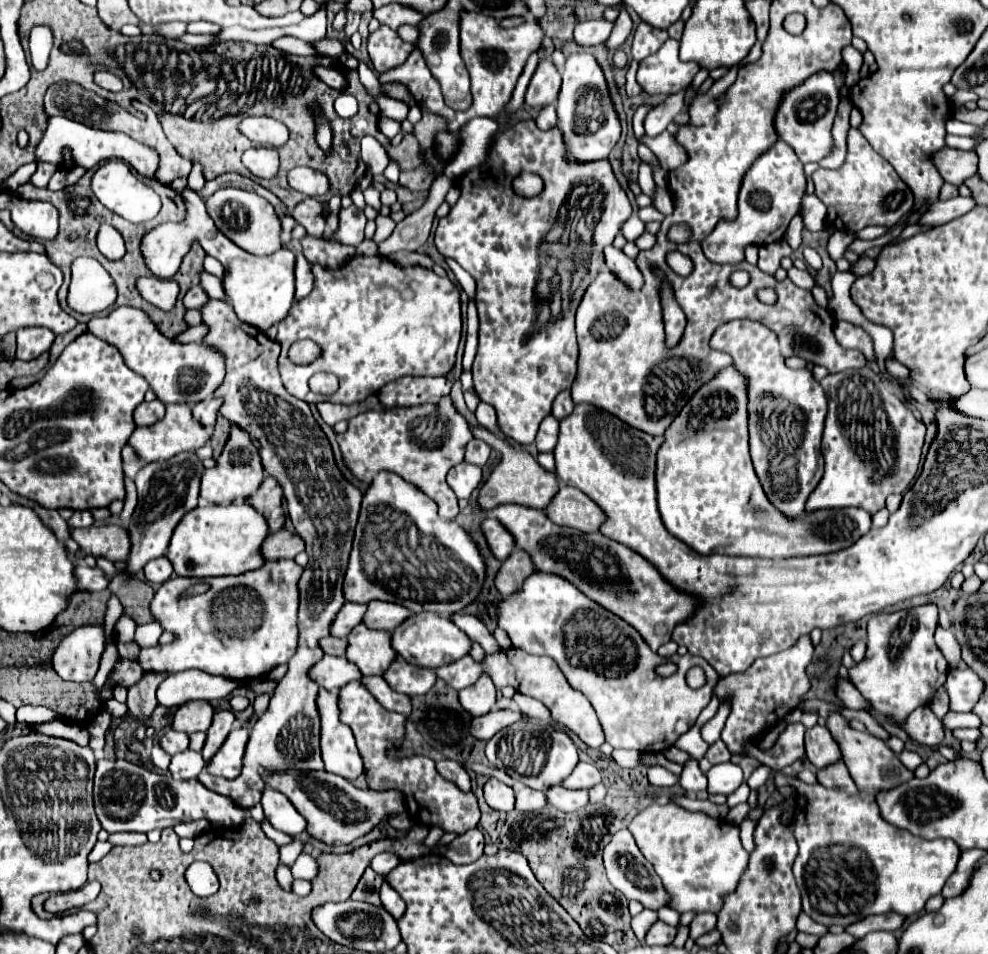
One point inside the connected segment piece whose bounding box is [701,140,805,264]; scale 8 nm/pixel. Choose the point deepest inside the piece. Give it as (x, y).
(772, 188)

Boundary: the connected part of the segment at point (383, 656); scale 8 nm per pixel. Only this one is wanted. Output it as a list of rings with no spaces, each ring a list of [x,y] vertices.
[[[357,624],[351,634],[347,636],[349,646],[345,652],[345,658],[351,660],[353,664],[357,664],[357,668],[361,670],[363,676],[371,676],[371,674],[383,674],[387,670],[387,666],[391,664],[391,660],[395,660],[395,650],[391,648],[391,636],[387,632],[377,632],[377,630],[369,630],[365,624]]]

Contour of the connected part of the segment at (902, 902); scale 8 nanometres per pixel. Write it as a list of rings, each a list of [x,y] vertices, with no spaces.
[[[775,774],[777,788],[789,785],[797,792],[797,806],[793,816],[793,832],[799,844],[799,854],[793,864],[793,874],[803,898],[803,910],[815,922],[825,926],[831,924],[853,924],[869,914],[897,912],[901,916],[919,914],[931,896],[941,894],[947,878],[957,868],[961,850],[953,840],[923,840],[907,830],[887,824],[879,816],[879,808],[873,794],[859,792],[849,796],[843,790],[829,790],[821,784],[803,784],[795,775]]]

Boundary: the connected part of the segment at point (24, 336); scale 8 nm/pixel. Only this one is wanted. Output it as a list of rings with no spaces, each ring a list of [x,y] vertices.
[[[19,328],[17,330],[17,356],[21,360],[33,360],[41,352],[49,350],[55,334],[49,328]]]

